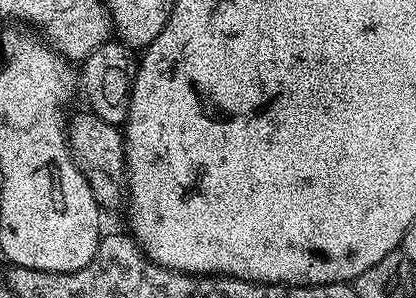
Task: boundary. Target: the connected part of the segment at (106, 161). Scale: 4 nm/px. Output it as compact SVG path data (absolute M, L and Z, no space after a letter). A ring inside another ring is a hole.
M90 111L73 112L67 125L68 150L72 153L78 171L86 179L94 199L101 210L121 208L122 194L126 189L126 166L124 163L124 135L117 126L98 119Z

